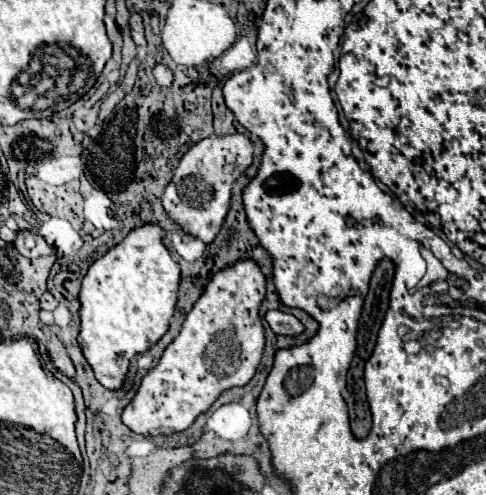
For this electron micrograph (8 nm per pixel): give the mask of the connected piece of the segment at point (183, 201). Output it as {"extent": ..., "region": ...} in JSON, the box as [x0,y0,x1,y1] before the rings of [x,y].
{"extent":[163,134,255,244],"region":[[[245,134],[209,136],[185,152],[173,170],[173,180],[165,188],[163,206],[167,214],[189,234],[205,244],[213,242],[231,206],[231,188],[235,180],[253,164],[255,146]]]}

